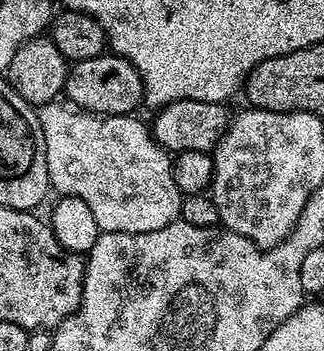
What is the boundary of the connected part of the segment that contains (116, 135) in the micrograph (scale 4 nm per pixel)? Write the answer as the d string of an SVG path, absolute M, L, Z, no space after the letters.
M52 102L44 104L39 108L41 118L41 129L43 130L43 142L47 146L47 174L52 191L64 196L74 196L87 202L92 217L98 222L101 232L126 232L127 234L139 234L159 230L163 226L173 223L181 214L181 191L175 186L175 174L173 173L173 156L166 152L151 131L150 125L141 120L136 120L136 115L128 114L123 116L97 115L94 112L85 111L76 104L70 102Z

